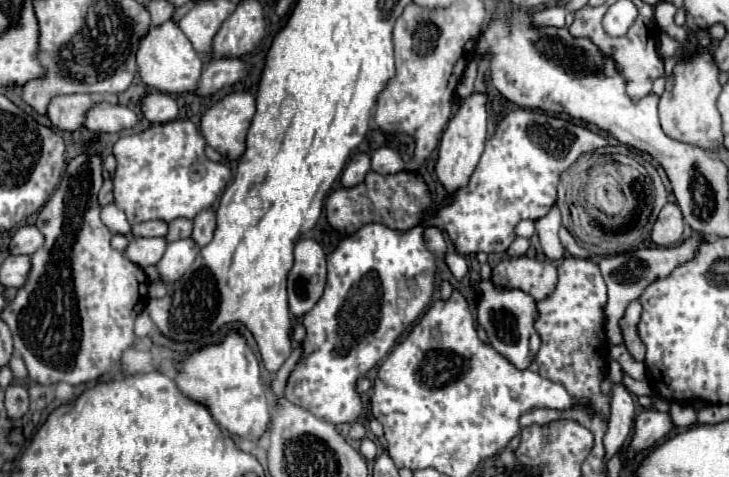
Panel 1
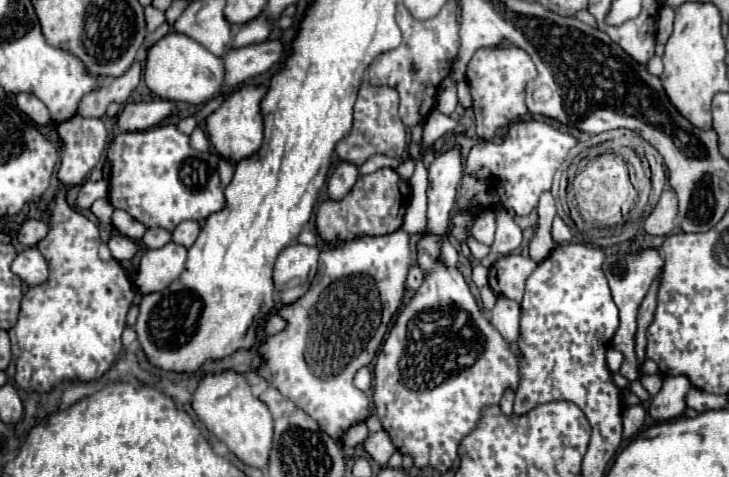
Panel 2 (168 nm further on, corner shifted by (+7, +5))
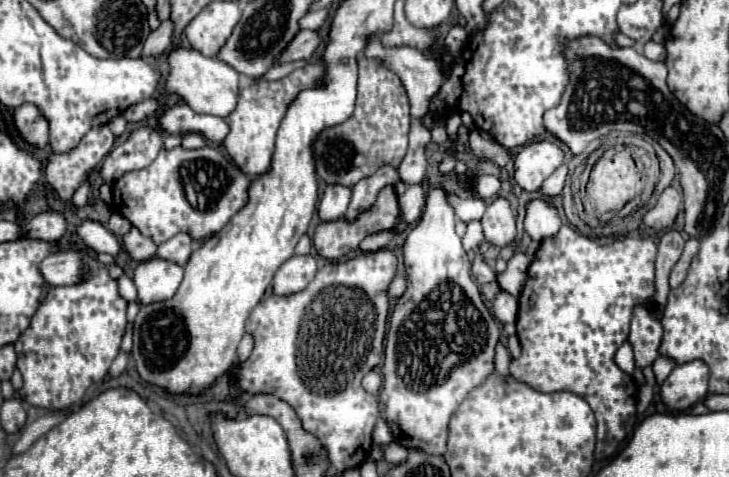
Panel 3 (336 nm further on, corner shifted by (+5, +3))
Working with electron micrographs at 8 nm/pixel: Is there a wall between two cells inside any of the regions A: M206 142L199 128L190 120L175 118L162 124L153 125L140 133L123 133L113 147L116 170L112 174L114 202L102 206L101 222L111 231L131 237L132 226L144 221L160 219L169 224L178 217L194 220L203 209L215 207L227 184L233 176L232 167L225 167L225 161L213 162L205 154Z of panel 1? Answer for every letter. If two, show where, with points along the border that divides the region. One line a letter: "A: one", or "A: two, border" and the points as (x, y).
A: two, border (114, 201), (125, 214), (132, 225)

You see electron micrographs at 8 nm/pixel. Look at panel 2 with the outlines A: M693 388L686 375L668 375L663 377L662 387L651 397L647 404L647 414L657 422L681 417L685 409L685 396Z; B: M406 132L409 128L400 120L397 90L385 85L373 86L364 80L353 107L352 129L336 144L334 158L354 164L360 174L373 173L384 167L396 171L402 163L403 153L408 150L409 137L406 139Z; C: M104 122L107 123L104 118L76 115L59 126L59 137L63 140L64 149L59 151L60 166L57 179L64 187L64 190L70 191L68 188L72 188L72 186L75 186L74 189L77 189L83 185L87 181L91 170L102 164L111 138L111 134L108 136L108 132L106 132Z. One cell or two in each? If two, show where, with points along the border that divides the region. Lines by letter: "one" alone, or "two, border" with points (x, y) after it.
A: one
B: two, border (399, 160), (395, 157), (376, 153), (359, 169)
C: one

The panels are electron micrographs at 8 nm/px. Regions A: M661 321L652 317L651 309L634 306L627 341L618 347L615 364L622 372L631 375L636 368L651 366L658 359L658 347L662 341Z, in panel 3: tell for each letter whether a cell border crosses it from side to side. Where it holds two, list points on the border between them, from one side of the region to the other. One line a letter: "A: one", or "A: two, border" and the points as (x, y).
A: two, border (628, 341), (631, 346), (635, 366)

